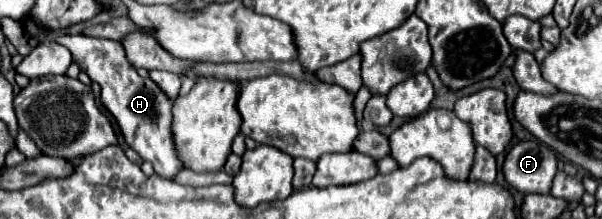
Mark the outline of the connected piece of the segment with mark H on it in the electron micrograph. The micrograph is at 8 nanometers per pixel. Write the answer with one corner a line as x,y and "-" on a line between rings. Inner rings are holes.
60,35
54,37
54,43
64,45
72,53
72,63
76,63
80,71
100,85
100,101
104,109
116,119
126,145
132,147
144,161
150,161
158,175
172,179
172,175
182,169
182,163
174,153
170,137
172,101
160,91
160,87
154,85
152,79
142,79
136,73
136,69
126,61
118,41
92,39
84,35

